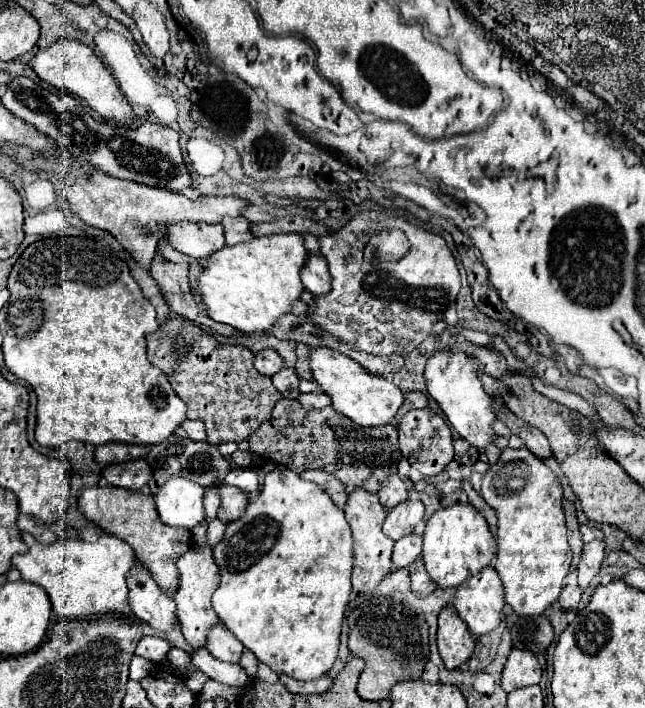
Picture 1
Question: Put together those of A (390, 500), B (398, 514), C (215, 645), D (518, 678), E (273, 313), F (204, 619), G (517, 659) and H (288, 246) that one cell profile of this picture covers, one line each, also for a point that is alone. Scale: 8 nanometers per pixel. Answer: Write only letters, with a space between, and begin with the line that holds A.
A
B
C
D G
E H
F

